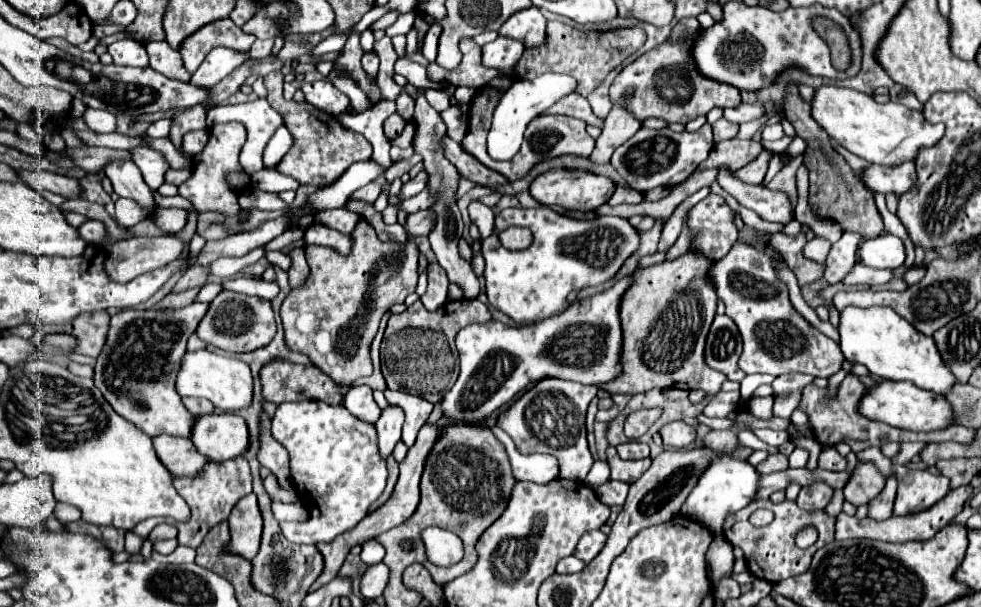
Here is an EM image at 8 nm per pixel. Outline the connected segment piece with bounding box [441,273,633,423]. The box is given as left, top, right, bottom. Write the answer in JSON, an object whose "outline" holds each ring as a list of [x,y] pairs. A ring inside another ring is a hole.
{"outline":[[[633,273],[593,297],[571,303],[565,313],[543,319],[535,325],[507,327],[491,321],[485,325],[473,323],[461,329],[455,339],[461,373],[453,389],[441,399],[443,415],[463,423],[483,423],[487,415],[493,415],[507,405],[529,383],[547,377],[577,381],[583,385],[601,385],[617,379],[623,371],[619,363],[623,349],[619,303],[631,283]]]}

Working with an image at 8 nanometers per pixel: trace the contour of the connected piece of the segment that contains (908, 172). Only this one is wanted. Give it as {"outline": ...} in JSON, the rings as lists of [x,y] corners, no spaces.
{"outline":[[[907,161],[899,167],[869,165],[863,173],[863,179],[875,193],[903,195],[915,187],[915,163]]]}

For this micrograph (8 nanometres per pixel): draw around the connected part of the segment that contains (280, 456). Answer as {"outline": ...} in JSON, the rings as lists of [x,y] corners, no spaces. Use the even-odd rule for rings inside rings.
{"outline":[[[263,413],[263,435],[261,435],[261,449],[259,449],[259,463],[267,469],[271,469],[271,473],[279,479],[281,489],[293,489],[291,477],[289,477],[289,455],[287,451],[283,451],[283,447],[269,435],[269,425],[271,419],[267,417],[267,413]]]}

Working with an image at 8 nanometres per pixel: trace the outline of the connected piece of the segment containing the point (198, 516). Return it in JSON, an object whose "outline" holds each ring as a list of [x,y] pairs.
{"outline":[[[235,457],[235,459],[229,459],[229,461],[223,461],[223,463],[215,463],[215,461],[209,461],[205,465],[205,469],[193,477],[193,479],[185,479],[185,477],[173,477],[173,485],[175,489],[179,491],[179,495],[183,495],[183,499],[187,501],[187,505],[191,507],[191,519],[187,523],[177,523],[177,521],[167,521],[167,519],[147,519],[143,523],[139,523],[139,527],[135,527],[135,535],[139,537],[147,537],[151,533],[151,529],[159,523],[175,523],[179,535],[177,535],[177,541],[179,545],[187,545],[187,547],[193,547],[197,549],[203,541],[203,537],[207,535],[207,531],[221,523],[223,519],[229,517],[231,509],[235,507],[235,503],[249,495],[251,493],[251,471],[249,471],[249,463],[245,457]]]}

